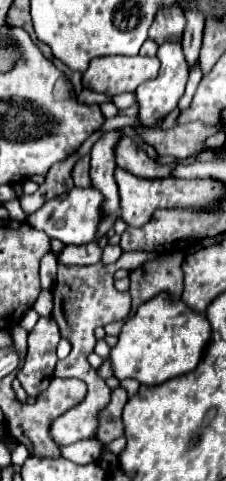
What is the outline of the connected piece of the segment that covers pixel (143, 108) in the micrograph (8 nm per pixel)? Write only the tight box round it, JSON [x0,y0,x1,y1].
[135,42,189,124]

